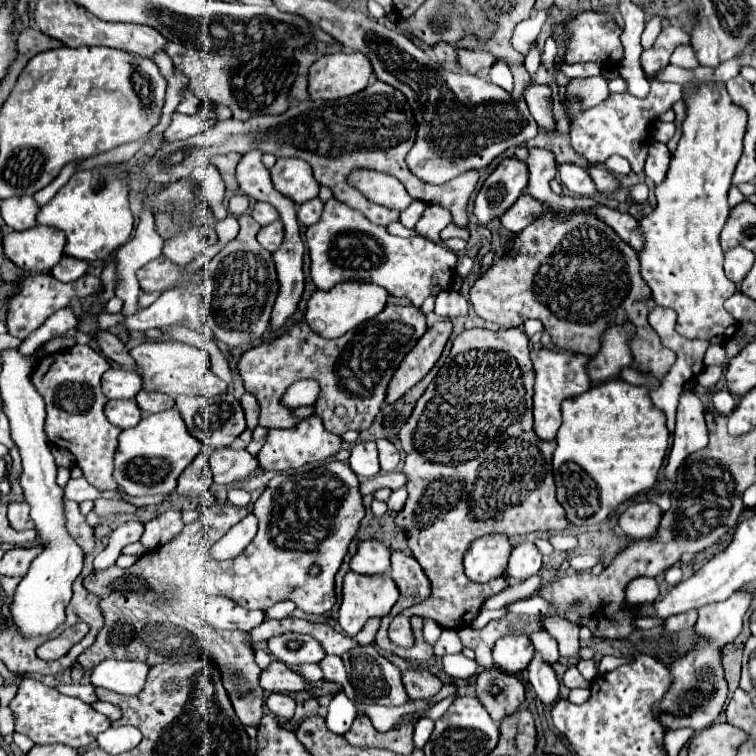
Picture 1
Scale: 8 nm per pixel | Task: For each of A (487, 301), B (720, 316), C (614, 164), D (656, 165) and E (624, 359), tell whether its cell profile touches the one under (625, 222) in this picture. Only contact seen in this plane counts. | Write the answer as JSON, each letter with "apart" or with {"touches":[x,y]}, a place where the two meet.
{"A":{"touches":[612,229]},"B":{"touches":[642,235]},"C":"apart","D":"apart","E":"apart"}

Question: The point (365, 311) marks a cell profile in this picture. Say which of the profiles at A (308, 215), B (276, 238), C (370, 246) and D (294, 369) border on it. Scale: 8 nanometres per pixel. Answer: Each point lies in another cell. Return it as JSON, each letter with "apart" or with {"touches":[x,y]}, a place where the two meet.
{"A":"apart","B":"apart","C":{"touches":[355,280]},"D":{"touches":[346,331]}}

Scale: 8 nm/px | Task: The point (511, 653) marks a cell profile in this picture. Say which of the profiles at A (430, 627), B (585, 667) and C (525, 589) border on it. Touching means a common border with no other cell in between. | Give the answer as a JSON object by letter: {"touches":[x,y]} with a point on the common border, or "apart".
{"A":"apart","B":"apart","C":"apart"}

